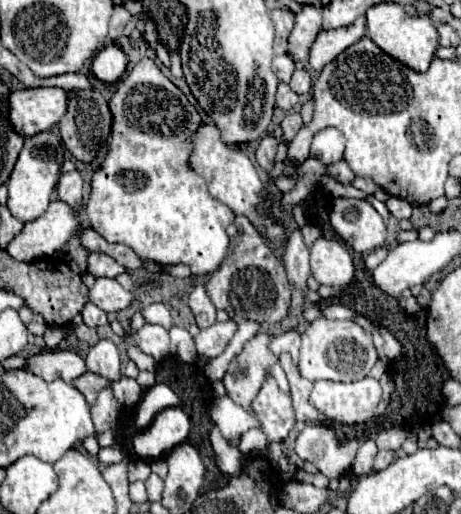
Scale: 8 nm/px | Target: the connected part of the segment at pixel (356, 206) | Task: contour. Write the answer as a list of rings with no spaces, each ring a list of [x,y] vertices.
[[[336,198],[330,212],[332,228],[360,254],[368,254],[386,242],[386,224],[372,204],[356,198]]]

